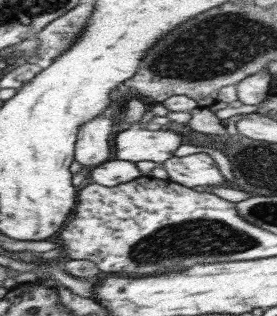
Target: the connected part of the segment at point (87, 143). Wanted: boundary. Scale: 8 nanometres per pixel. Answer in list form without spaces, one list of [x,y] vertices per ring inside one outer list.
[[[107,110],[79,127],[73,159],[88,169],[105,162],[110,155],[110,145],[108,145],[108,137],[112,133],[110,114]]]

